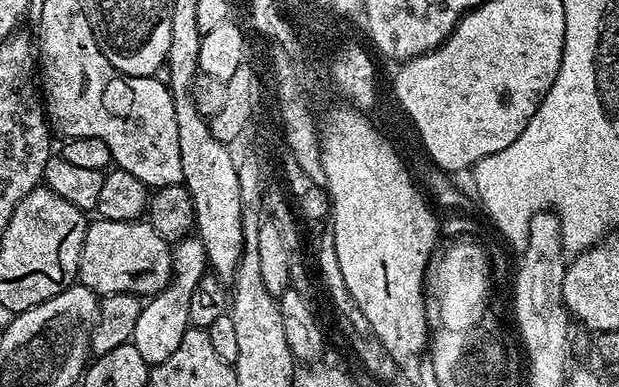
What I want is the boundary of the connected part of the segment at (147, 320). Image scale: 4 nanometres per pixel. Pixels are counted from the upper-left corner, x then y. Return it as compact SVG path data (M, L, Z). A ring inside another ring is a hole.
M185 236L172 246L172 278L153 297L147 299L140 307L138 324L134 324L133 339L140 338L169 338L175 340L181 338L190 328L188 317L190 316L190 296L194 288L198 288L198 280L205 277L209 269L206 248L200 243L199 237Z

